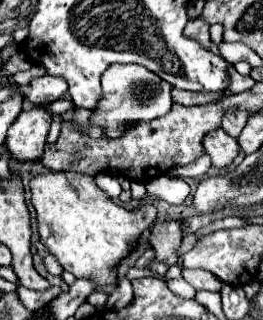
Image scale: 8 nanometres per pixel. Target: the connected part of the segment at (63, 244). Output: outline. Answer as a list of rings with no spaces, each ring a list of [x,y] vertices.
[[[47,172],[31,180],[31,192],[41,242],[67,272],[93,280],[99,286],[117,284],[119,264],[129,258],[135,240],[157,220],[157,208],[153,204],[127,210],[113,202],[121,194],[115,174],[99,172],[93,178],[79,172]]]

